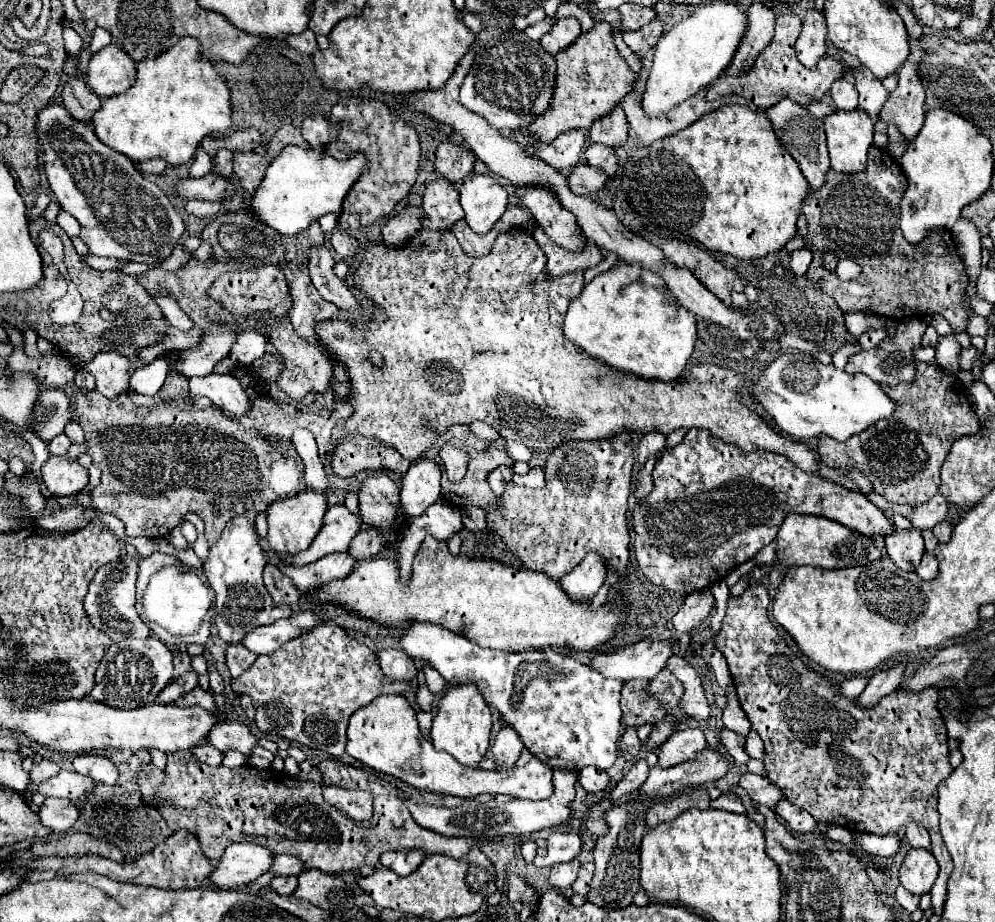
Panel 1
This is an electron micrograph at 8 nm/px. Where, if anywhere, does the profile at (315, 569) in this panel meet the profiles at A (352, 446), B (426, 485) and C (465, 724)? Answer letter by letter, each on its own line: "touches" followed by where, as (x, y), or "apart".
A: apart
B: apart
C: apart

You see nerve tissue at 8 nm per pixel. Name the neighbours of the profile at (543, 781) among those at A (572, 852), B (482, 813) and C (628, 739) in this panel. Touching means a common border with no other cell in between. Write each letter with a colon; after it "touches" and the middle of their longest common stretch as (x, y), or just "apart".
A: apart
B: touches (541, 799)
C: apart

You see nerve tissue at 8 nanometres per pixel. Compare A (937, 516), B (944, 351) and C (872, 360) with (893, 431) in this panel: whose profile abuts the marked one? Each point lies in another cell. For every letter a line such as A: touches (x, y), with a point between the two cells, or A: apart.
A: touches (926, 501)
B: touches (944, 369)
C: touches (905, 382)

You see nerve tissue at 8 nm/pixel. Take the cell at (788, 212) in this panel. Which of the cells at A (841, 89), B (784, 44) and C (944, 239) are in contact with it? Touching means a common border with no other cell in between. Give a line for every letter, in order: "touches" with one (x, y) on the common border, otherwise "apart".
A: apart
B: touches (756, 109)
C: touches (800, 211)

